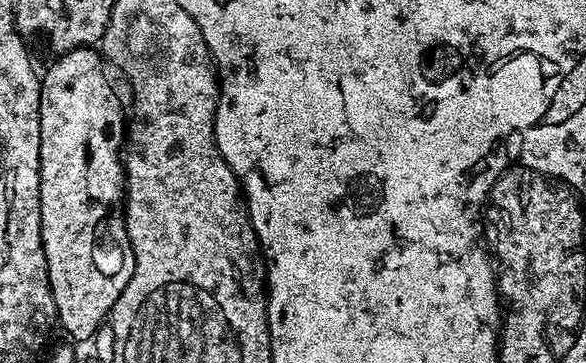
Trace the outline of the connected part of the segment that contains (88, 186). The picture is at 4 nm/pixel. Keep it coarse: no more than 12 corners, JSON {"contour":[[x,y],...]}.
{"contour":[[95,48],[40,83],[59,328],[95,338],[136,256],[126,117]]}

